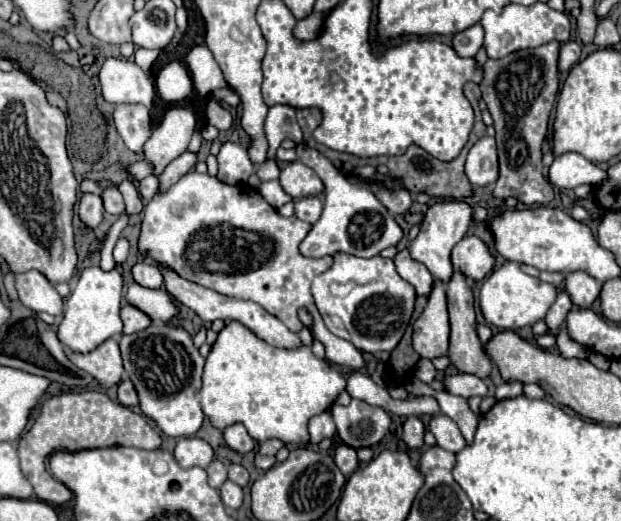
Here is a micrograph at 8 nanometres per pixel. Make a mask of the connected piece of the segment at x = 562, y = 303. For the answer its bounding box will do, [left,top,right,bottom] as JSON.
[544,292,572,334]

